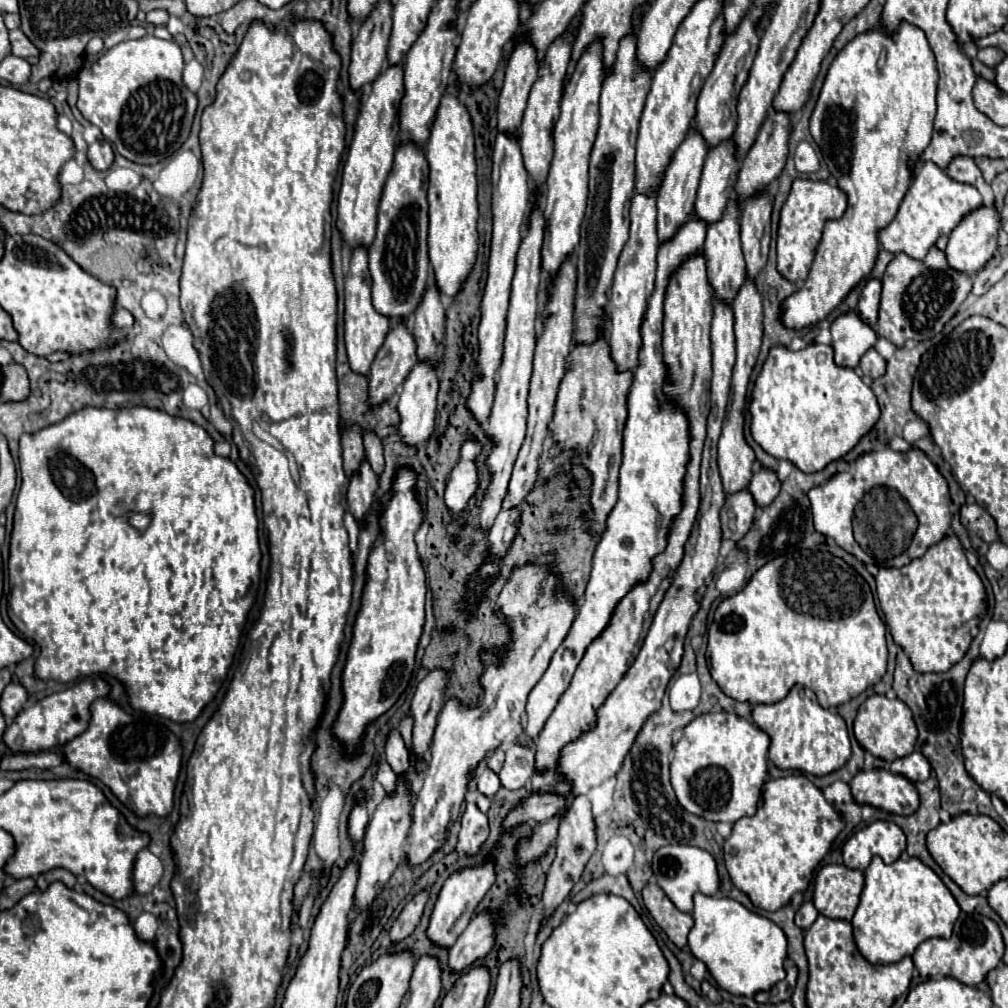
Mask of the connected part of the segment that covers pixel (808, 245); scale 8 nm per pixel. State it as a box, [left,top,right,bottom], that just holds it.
[777,179,847,283]

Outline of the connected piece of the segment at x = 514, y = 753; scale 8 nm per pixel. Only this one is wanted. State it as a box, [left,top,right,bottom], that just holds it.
[499,745,535,789]

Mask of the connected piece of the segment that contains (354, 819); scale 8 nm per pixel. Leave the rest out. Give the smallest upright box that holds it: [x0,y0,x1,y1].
[349,797,369,841]

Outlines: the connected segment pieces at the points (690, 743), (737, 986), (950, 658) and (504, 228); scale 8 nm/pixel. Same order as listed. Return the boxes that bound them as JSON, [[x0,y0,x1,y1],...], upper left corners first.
[[671,711,771,823],[689,893,787,997],[875,533,987,673],[467,133,531,421]]

